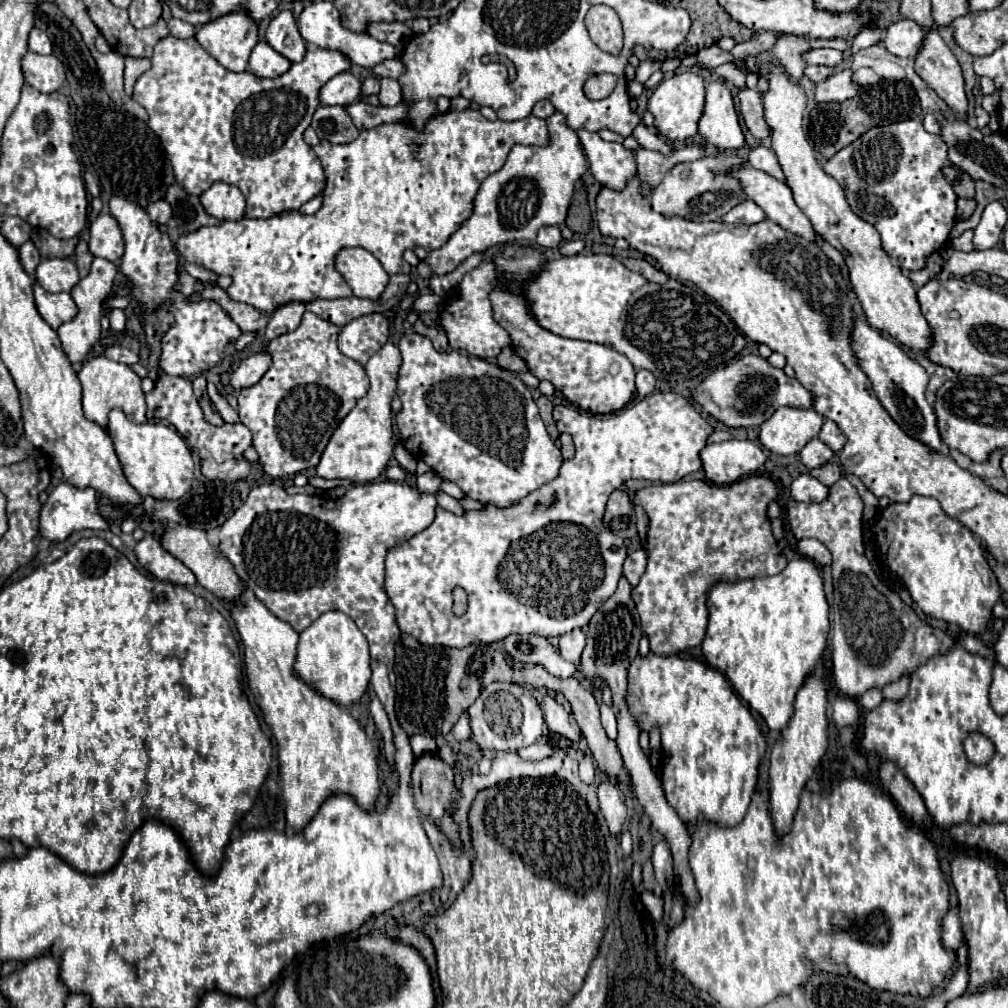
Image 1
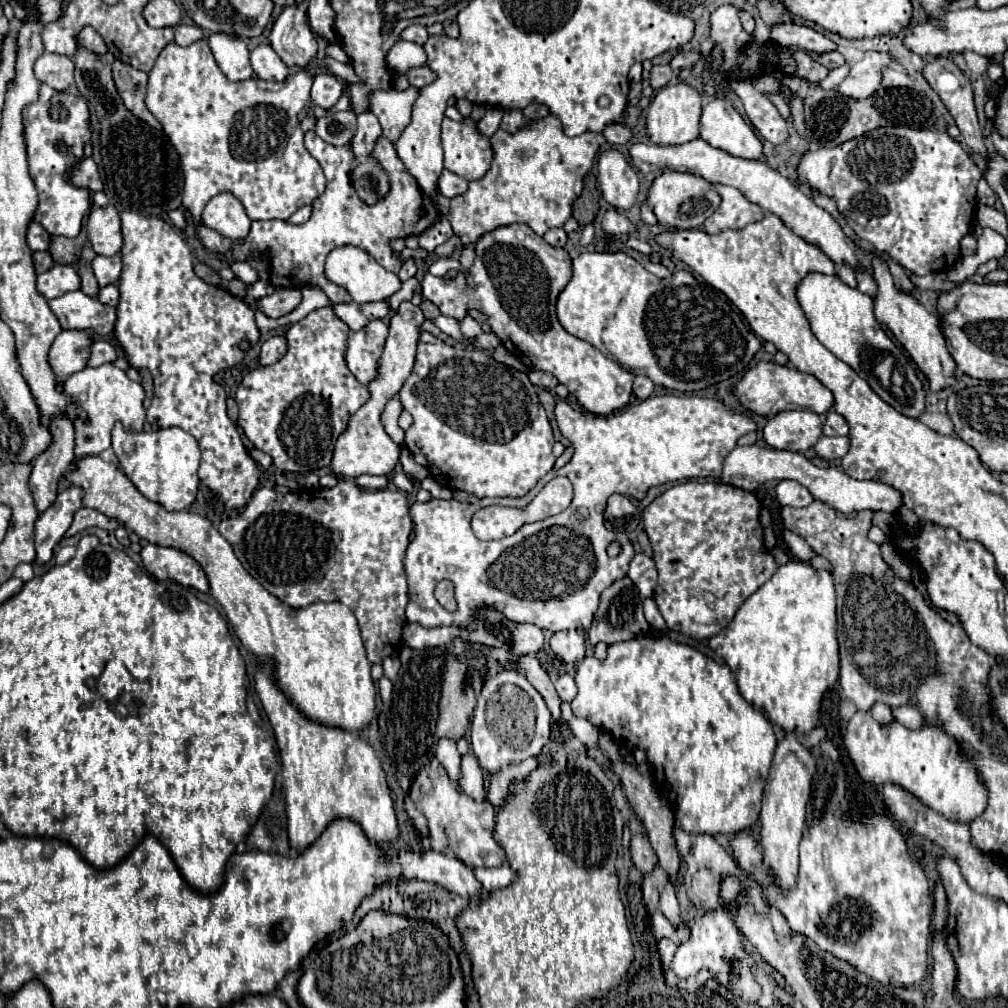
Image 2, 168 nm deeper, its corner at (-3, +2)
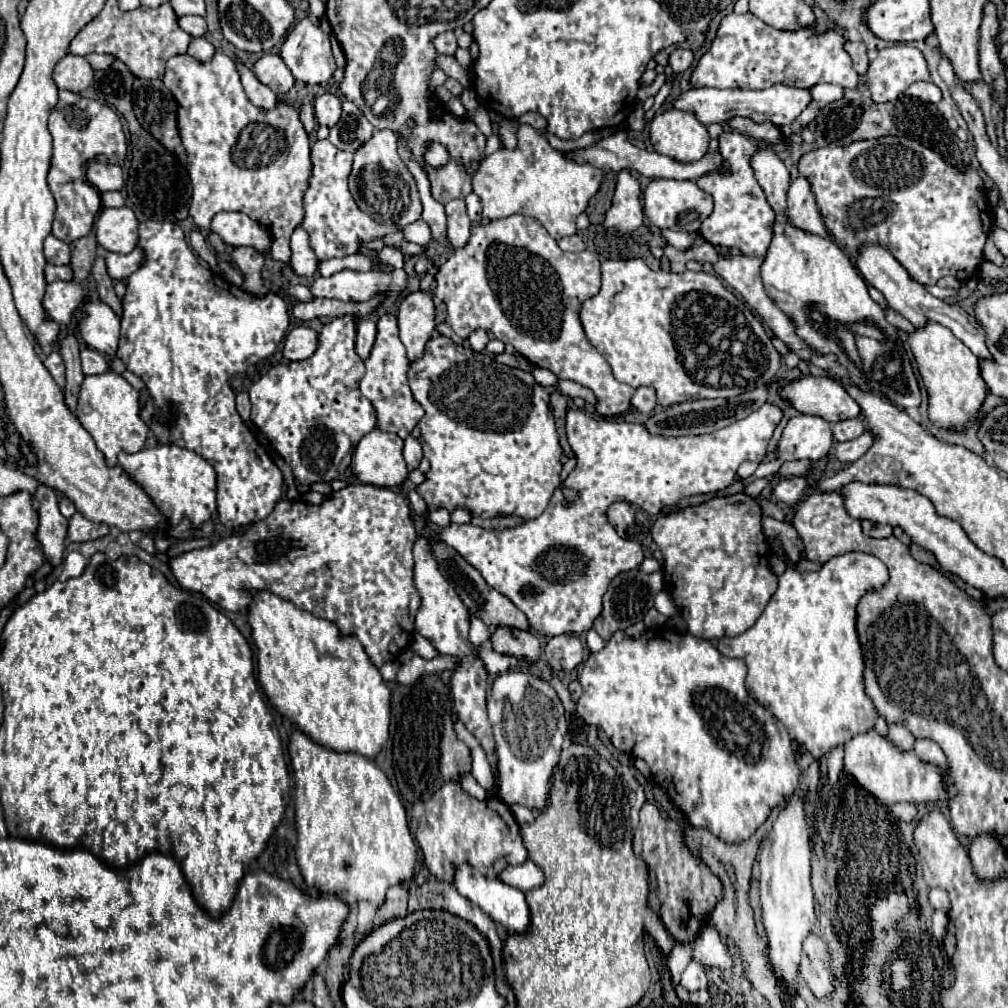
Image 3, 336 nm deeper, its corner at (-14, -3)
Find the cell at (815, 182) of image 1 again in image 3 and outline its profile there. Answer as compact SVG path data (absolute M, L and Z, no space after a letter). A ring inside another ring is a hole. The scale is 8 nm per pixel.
M928 321L924 327L908 333L908 343L928 389L930 421L936 427L964 429L986 397L986 383L980 377L978 357L972 355L972 351L962 341L958 341L944 325L938 325L936 321Z

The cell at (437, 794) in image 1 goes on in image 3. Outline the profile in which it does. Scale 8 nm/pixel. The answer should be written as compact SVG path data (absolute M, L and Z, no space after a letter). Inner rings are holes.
M446 781L428 801L414 803L410 827L416 831L416 841L430 873L448 883L452 883L458 863L484 867L486 877L494 879L506 865L522 865L528 859L512 811L502 803L492 807L488 801L476 801L456 781Z

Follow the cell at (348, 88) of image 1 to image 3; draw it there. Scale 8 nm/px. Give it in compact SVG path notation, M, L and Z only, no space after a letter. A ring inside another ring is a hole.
M326 91L314 101L316 119L320 125L334 127L342 115L342 99L334 91Z

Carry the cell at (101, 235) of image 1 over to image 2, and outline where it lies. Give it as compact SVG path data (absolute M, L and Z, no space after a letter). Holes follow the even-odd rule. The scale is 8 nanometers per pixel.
M93 206L87 220L87 234L93 250L103 256L115 256L123 246L121 220L115 206Z

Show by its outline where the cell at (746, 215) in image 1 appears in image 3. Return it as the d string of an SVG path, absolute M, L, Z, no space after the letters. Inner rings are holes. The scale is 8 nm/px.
M726 131L720 137L720 153L732 171L730 175L706 175L696 181L700 189L712 195L714 199L714 211L712 215L702 223L700 235L712 243L712 245L724 245L734 251L740 251L744 255L764 255L772 235L774 235L774 209L770 209L762 187L758 185L752 167L750 167L750 155L756 151L756 145L748 141L738 131Z

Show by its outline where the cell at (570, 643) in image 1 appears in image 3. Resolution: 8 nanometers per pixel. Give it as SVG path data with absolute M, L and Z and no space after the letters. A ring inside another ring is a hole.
M558 635L548 641L544 653L554 671L572 671L584 659L584 643L576 635Z

